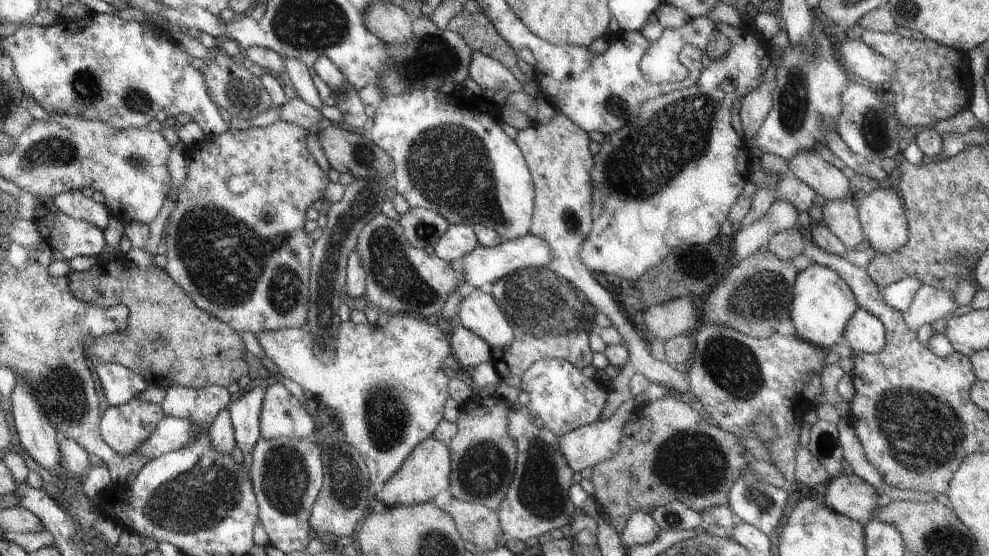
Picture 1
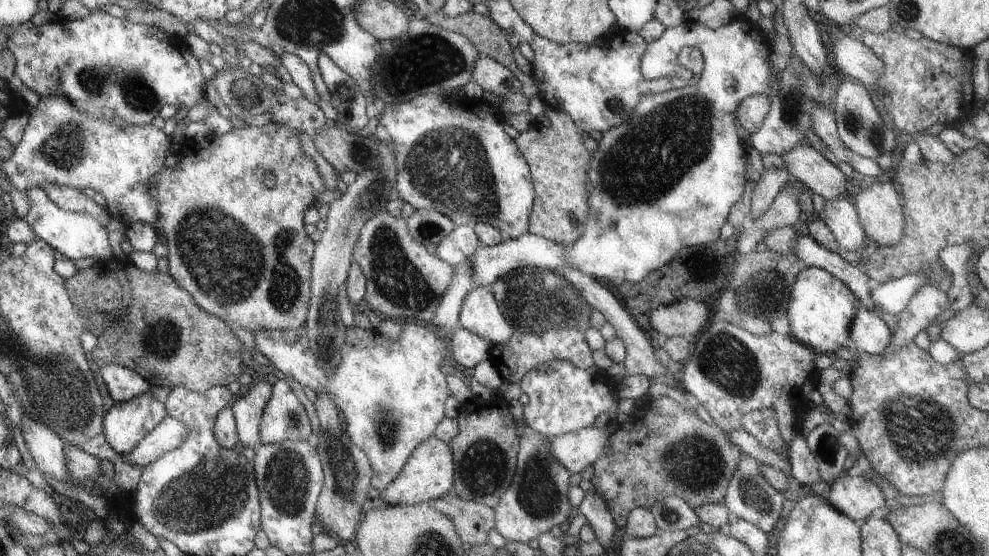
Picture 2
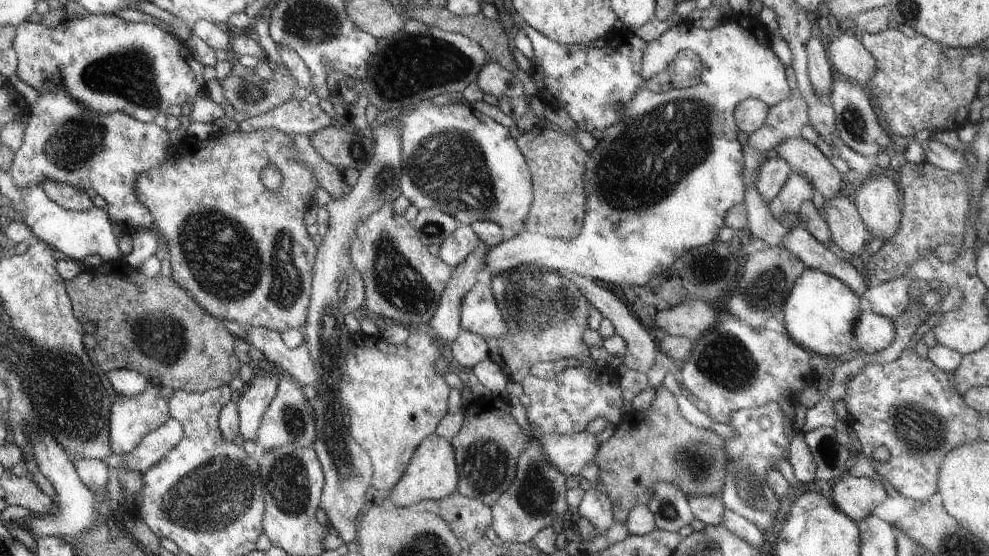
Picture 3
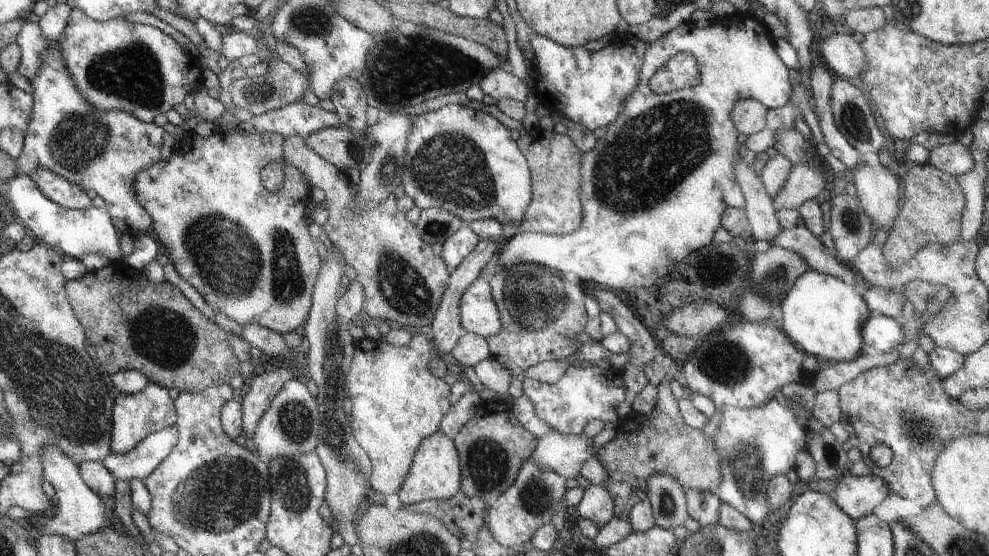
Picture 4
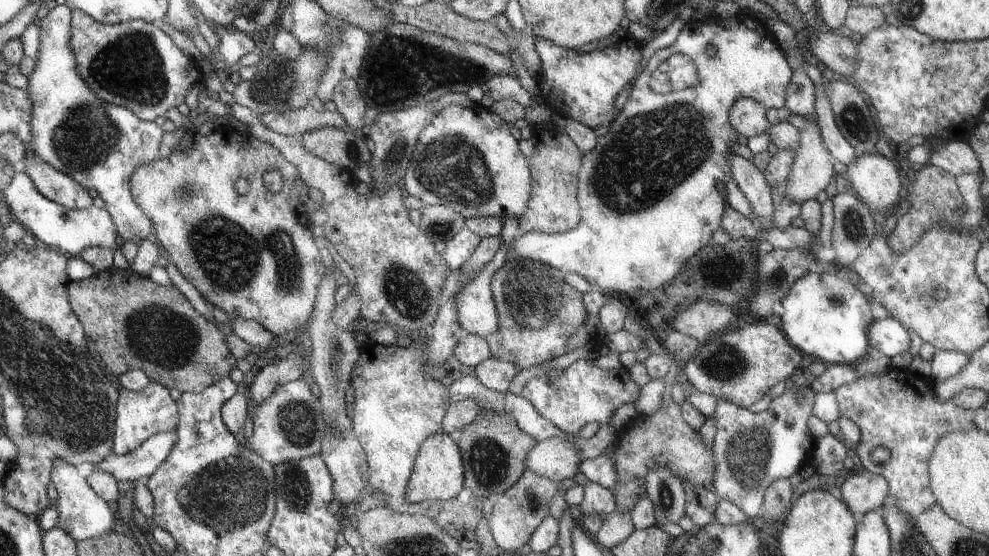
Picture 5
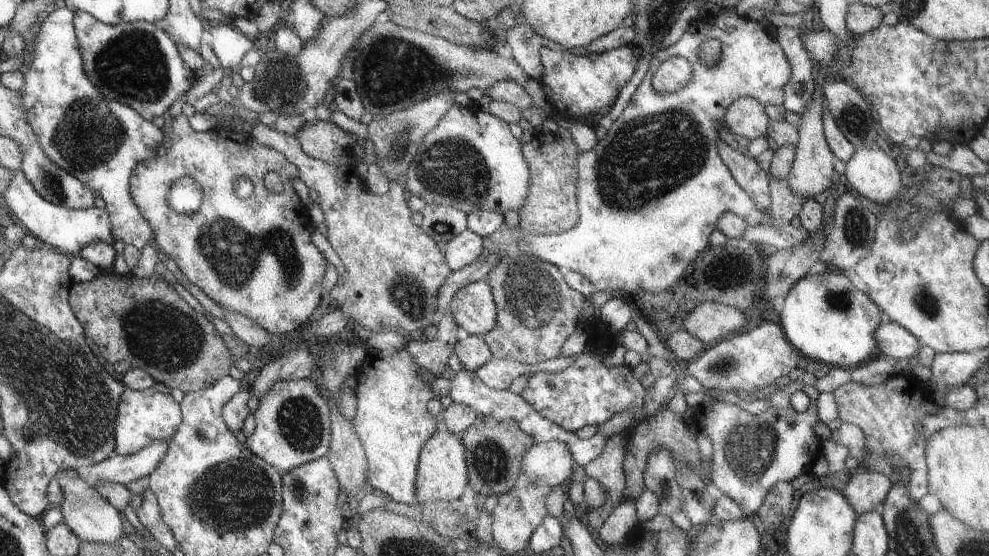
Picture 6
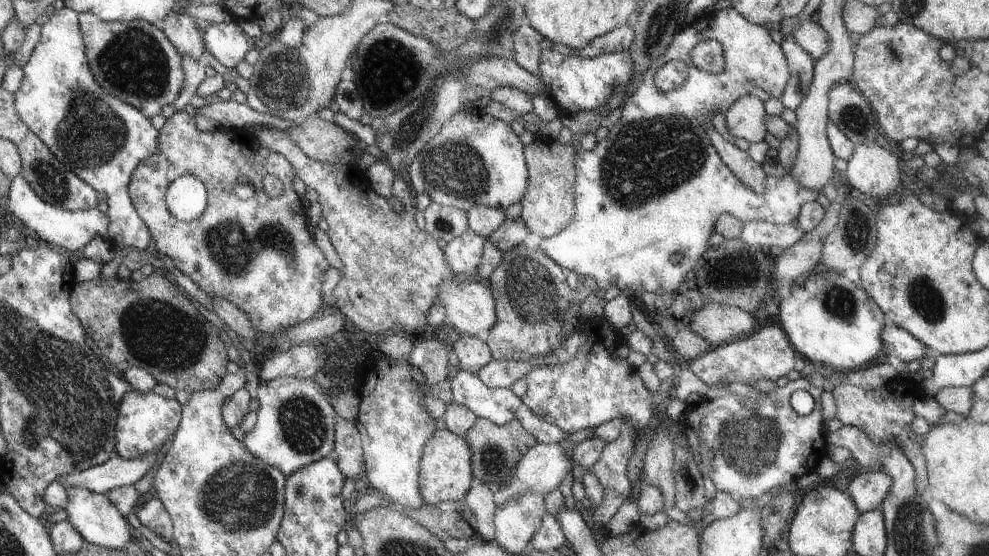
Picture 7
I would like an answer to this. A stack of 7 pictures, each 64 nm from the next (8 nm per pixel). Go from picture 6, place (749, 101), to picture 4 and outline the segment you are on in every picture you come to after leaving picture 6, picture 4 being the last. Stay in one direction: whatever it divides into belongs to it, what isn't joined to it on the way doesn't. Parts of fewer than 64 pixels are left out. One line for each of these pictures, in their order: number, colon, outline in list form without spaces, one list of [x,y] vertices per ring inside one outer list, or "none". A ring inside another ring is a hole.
4: [[[739,100],[731,112],[729,118],[733,122],[733,126],[737,128],[737,134],[745,134],[751,136],[755,132],[761,132],[765,128],[765,114],[769,112],[769,108],[765,106],[765,102],[757,102],[753,100]]]
5: [[[743,98],[729,108],[729,124],[737,134],[743,134],[749,140],[753,136],[763,134],[769,128],[769,122],[765,120],[765,112],[767,106],[763,102]]]

